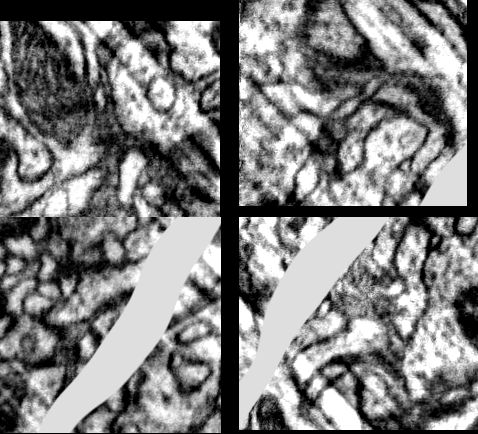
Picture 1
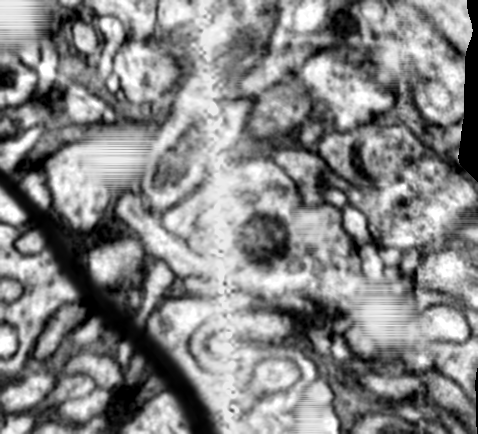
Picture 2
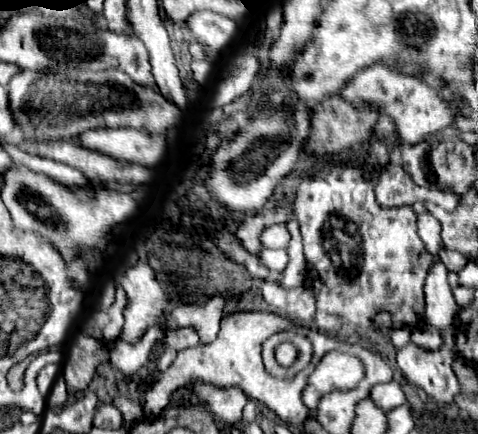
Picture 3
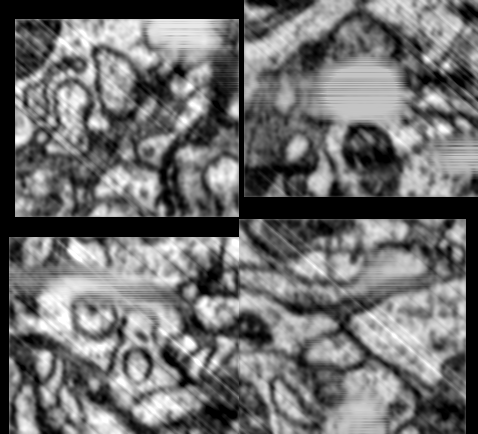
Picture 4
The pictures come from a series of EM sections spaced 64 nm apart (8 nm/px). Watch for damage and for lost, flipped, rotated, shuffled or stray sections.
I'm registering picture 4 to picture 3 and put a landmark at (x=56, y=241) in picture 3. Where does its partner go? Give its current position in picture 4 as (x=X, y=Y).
(x=272, y=365)

